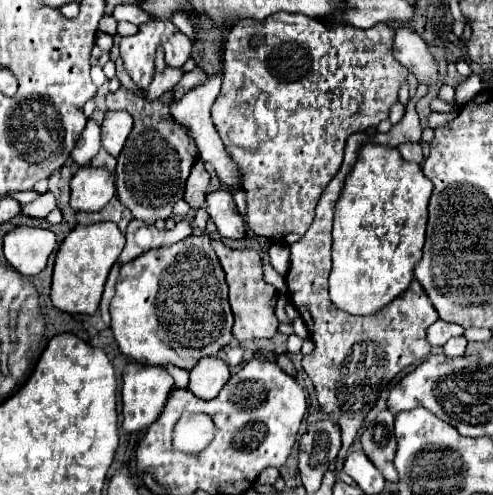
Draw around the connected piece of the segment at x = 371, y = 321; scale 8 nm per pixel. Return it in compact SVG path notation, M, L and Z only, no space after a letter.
M410 100L406 108L408 110L404 118L398 124L394 124L392 130L386 134L378 132L374 136L368 136L364 132L356 132L350 136L350 140L346 142L346 156L344 156L342 168L322 192L312 226L298 242L290 244L292 256L290 256L290 270L286 274L290 300L300 312L300 318L304 320L310 332L310 338L316 344L314 352L310 356L304 356L302 368L306 370L306 374L310 376L316 388L316 398L320 408L328 414L330 420L336 420L342 428L342 450L338 454L338 462L342 462L342 458L346 456L352 440L362 428L366 414L376 404L384 384L388 384L402 368L410 364L418 364L430 356L426 330L430 324L438 320L438 314L434 312L434 306L430 304L430 300L424 296L418 280L412 280L410 286L392 304L388 304L374 316L350 316L334 308L334 304L328 298L328 274L332 270L332 258L330 258L332 220L334 220L334 206L342 190L344 178L348 170L354 166L356 152L364 142L378 142L392 148L404 142L420 142L422 128L420 128L414 102Z

